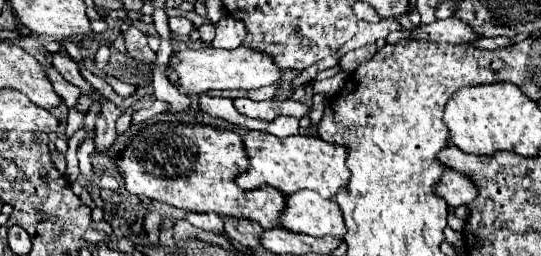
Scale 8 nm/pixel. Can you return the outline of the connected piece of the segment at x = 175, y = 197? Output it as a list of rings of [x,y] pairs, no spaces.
[[[154,124],[142,130],[126,146],[118,164],[126,190],[150,200],[166,202],[190,212],[216,212],[220,216],[248,218],[258,222],[264,230],[282,228],[282,214],[286,208],[286,196],[276,188],[240,190],[236,178],[248,170],[248,156],[244,152],[242,138],[228,130],[214,130],[210,126],[188,124]]]

